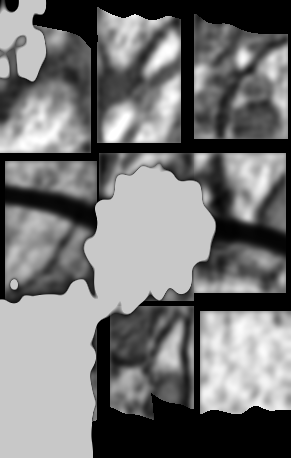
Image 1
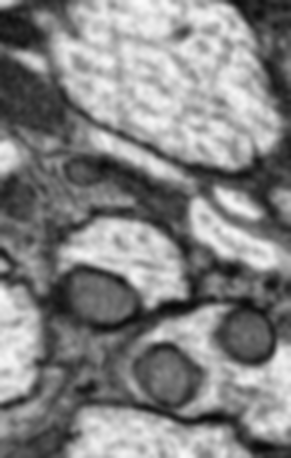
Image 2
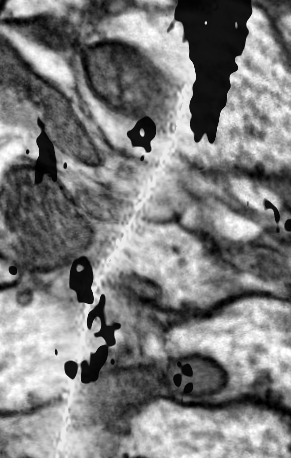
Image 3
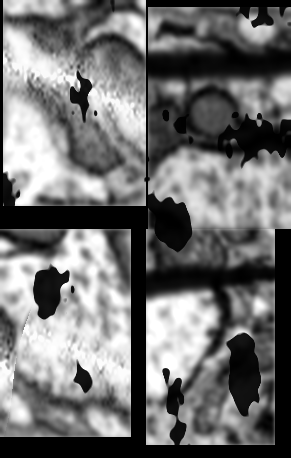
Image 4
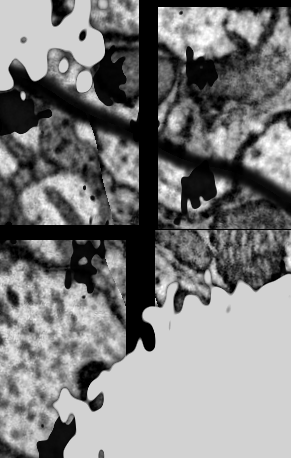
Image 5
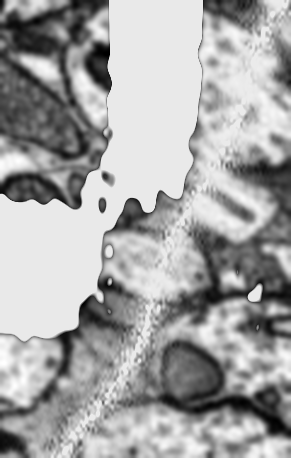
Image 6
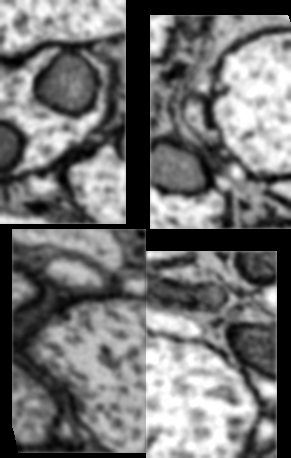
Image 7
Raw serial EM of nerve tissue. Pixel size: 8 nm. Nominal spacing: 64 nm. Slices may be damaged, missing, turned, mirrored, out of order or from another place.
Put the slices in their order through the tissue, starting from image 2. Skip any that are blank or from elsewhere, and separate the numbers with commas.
2, 7, 1, 6, 5, 3, 4

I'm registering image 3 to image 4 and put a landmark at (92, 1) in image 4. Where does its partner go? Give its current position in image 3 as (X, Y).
(95, 7)

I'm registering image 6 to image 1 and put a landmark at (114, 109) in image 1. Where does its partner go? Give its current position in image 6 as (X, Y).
(263, 193)

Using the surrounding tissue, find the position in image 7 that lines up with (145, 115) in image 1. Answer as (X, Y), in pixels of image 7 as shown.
(47, 247)

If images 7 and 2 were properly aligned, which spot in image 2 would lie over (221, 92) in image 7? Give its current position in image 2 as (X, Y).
(41, 363)

